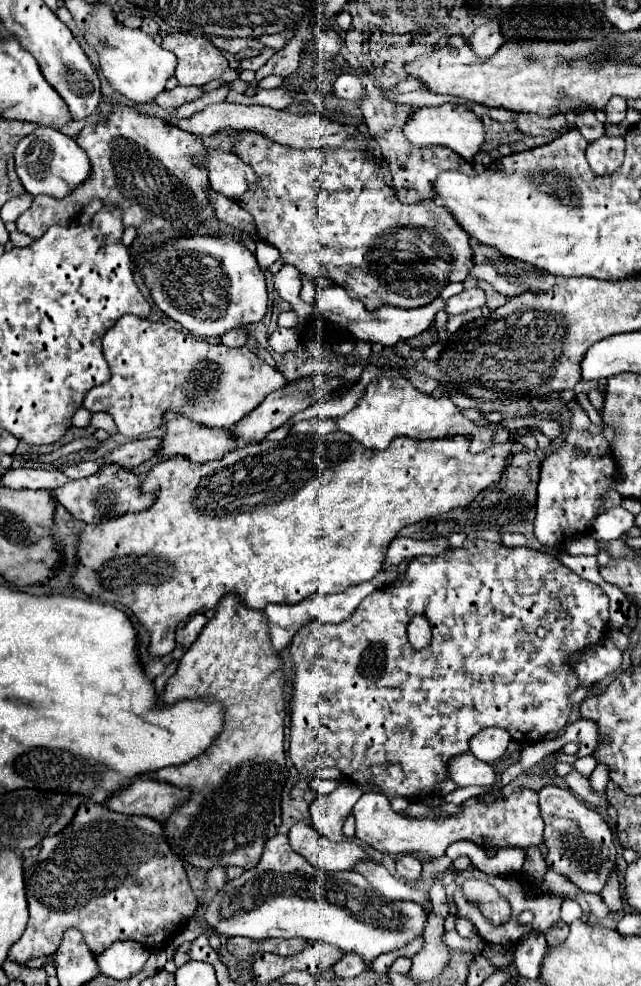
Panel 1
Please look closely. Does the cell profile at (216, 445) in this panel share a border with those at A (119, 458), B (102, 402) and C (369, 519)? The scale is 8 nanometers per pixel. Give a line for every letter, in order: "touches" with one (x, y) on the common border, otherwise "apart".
A: touches (160, 445)
B: touches (193, 420)
C: touches (202, 462)

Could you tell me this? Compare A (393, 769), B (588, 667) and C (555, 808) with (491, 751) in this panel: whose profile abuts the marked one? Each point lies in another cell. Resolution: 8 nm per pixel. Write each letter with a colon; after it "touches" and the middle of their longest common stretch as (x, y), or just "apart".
A: touches (486, 728)
B: apart
C: apart

